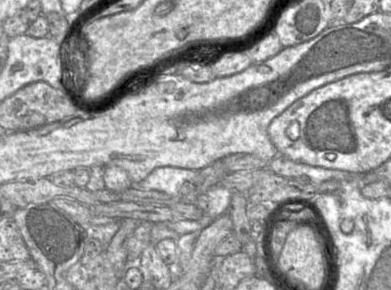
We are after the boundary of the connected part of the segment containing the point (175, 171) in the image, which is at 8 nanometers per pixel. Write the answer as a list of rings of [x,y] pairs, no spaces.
[[[163,166],[154,169],[144,180],[133,185],[145,191],[156,190],[177,195],[181,186],[186,182],[195,182],[198,174],[199,170]]]

